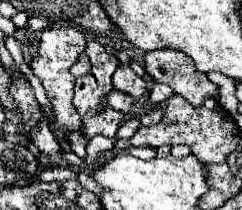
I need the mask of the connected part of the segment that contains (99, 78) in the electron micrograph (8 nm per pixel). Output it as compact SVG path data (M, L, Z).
M87 42L87 48L85 48L85 54L91 58L91 70L83 76L77 78L75 82L75 96L73 96L73 106L77 108L79 116L81 116L81 128L73 132L73 138L69 136L69 142L71 142L71 150L79 156L79 158L85 158L85 146L89 142L89 138L101 134L101 136L107 136L107 138L115 138L117 134L117 128L119 124L123 122L123 114L119 110L103 110L101 106L101 100L113 90L113 84L111 84L111 76L113 72L117 70L117 58L113 54L109 54L99 42Z

